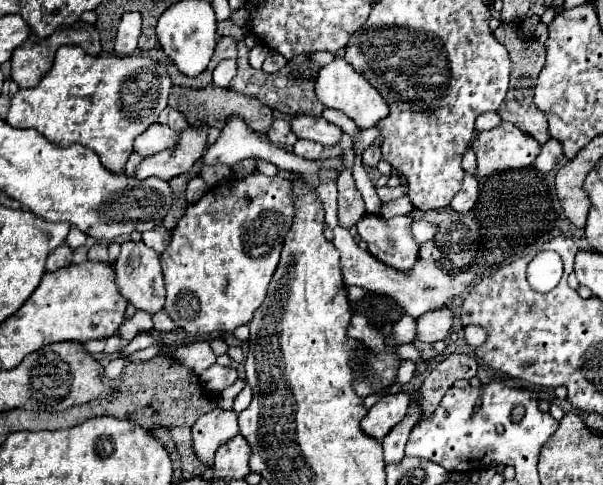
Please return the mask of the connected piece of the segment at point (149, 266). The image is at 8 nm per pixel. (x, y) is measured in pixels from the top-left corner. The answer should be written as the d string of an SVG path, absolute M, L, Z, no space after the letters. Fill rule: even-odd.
M126 241L126 243L122 243L122 253L120 253L118 261L114 263L114 269L116 269L116 279L118 279L122 295L136 309L142 309L150 315L164 309L166 289L164 289L164 279L162 279L162 269L160 269L160 255L154 249L146 247L142 241L140 243Z

